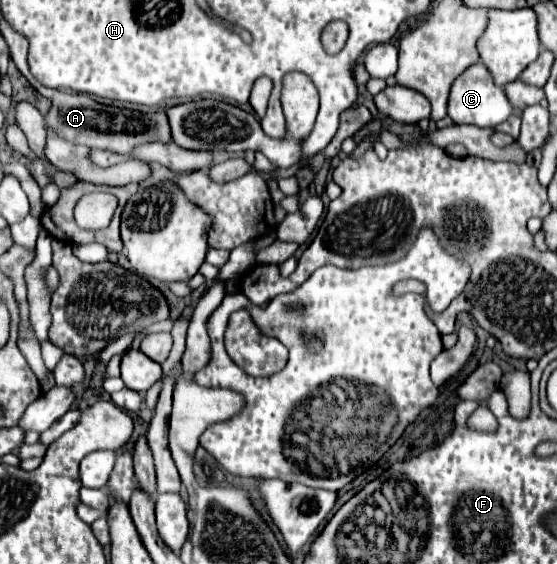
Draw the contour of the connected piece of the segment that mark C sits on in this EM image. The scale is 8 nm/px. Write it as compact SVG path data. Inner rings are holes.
M474 63L470 65L470 69L466 69L462 75L458 75L458 79L454 81L454 85L450 87L450 95L448 95L448 115L456 125L476 125L476 127L496 127L498 123L506 121L512 113L512 105L504 95L502 87L496 87L490 71L482 65L482 63Z

